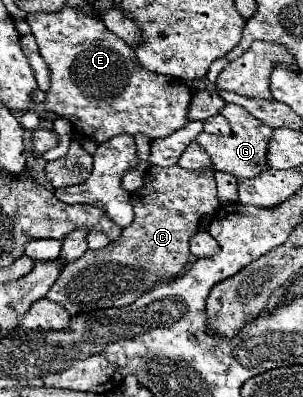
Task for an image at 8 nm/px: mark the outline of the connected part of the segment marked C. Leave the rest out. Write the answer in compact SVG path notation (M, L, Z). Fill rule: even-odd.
M152 165L144 175L142 189L130 195L134 221L122 235L104 249L88 249L78 261L66 265L46 293L46 299L62 305L70 315L80 315L106 307L124 307L162 281L176 279L190 261L188 239L198 231L202 215L214 215L220 201L216 197L214 171L186 171L178 165Z

